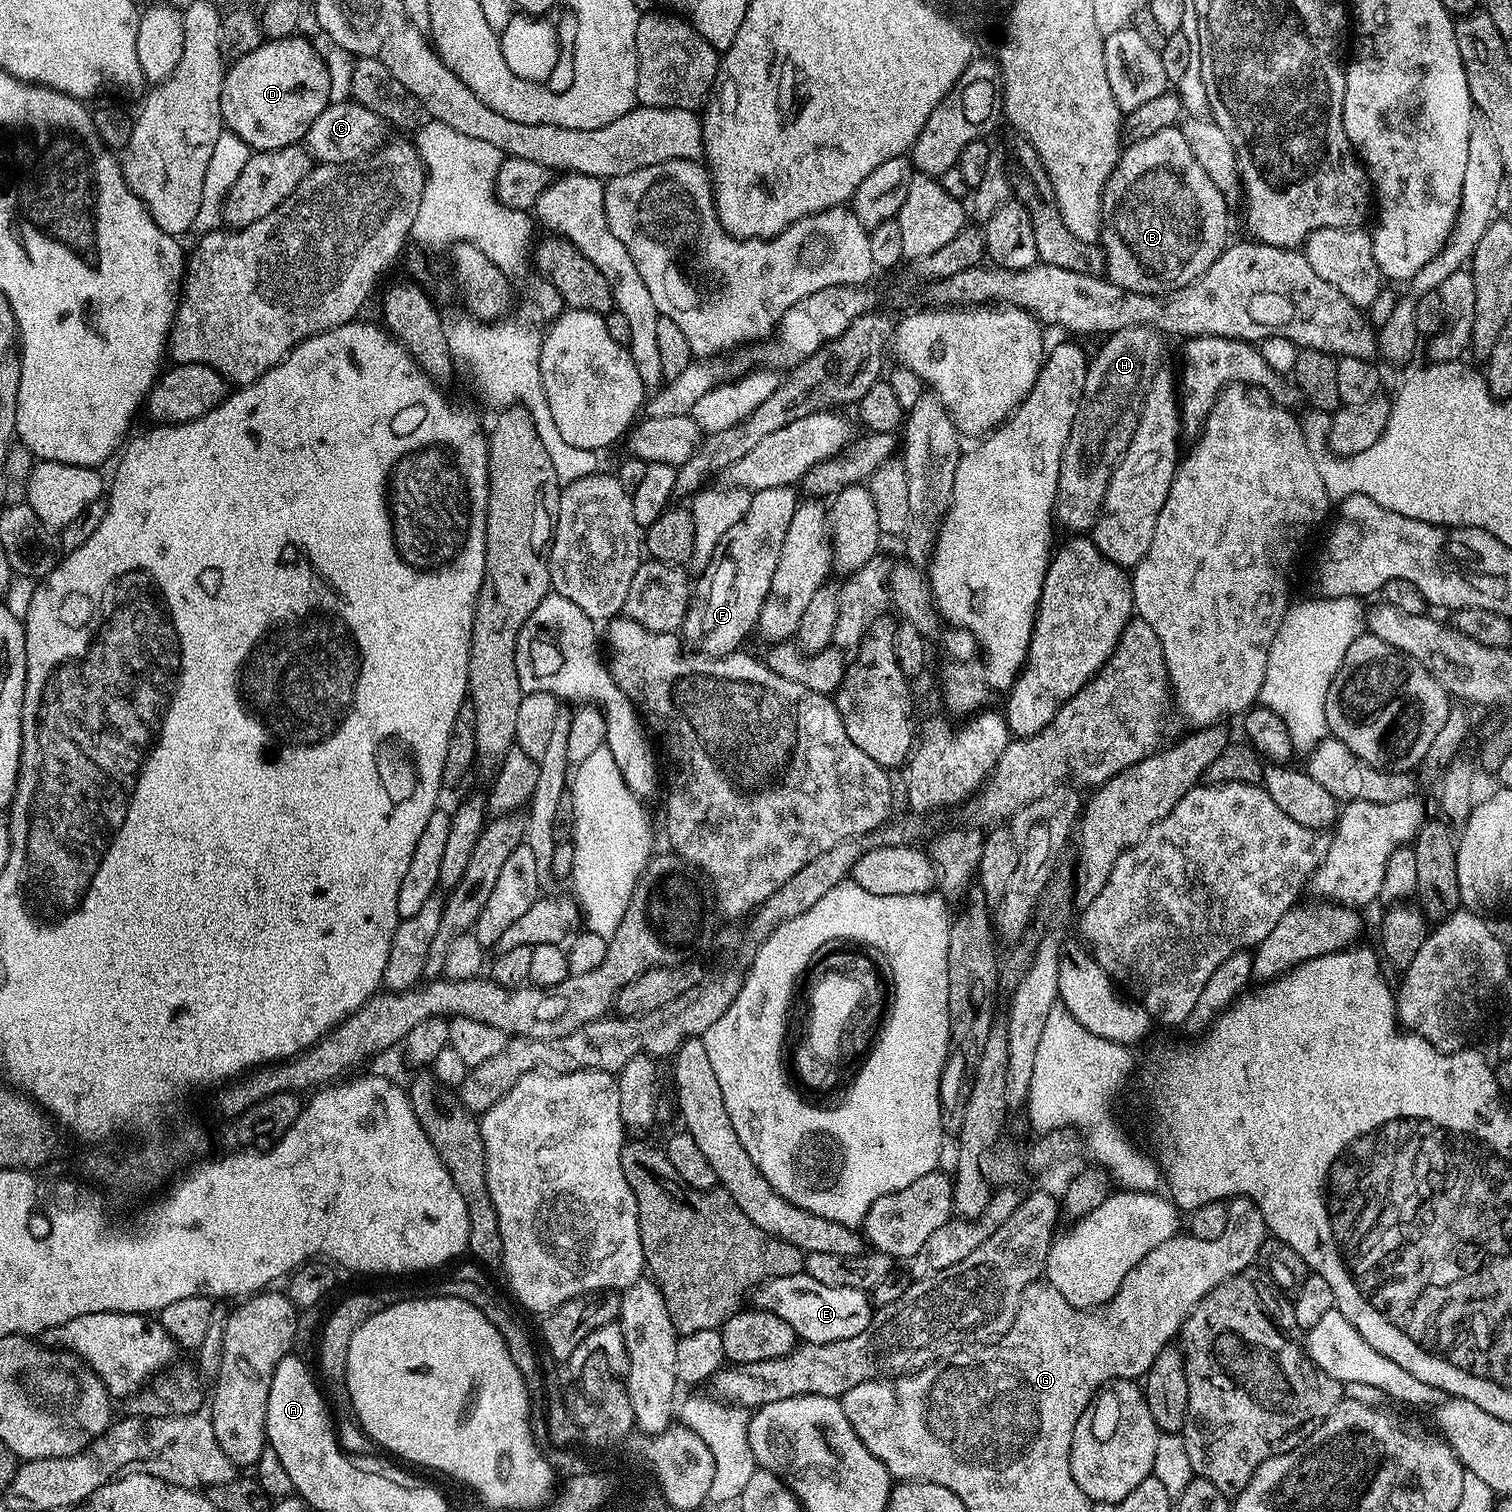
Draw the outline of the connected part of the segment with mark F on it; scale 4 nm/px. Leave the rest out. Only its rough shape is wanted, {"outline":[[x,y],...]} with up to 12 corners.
{"outline":[[752,492],[688,601],[682,640],[728,656],[759,625],[798,503]]}

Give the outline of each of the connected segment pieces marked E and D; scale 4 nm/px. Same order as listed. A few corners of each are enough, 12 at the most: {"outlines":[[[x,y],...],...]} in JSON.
{"outlines":[[[803,1272],[755,1289],[806,1344],[870,1326],[869,1293],[822,1286]],[[295,34],[227,65],[222,118],[249,149],[300,144],[330,103]]]}

